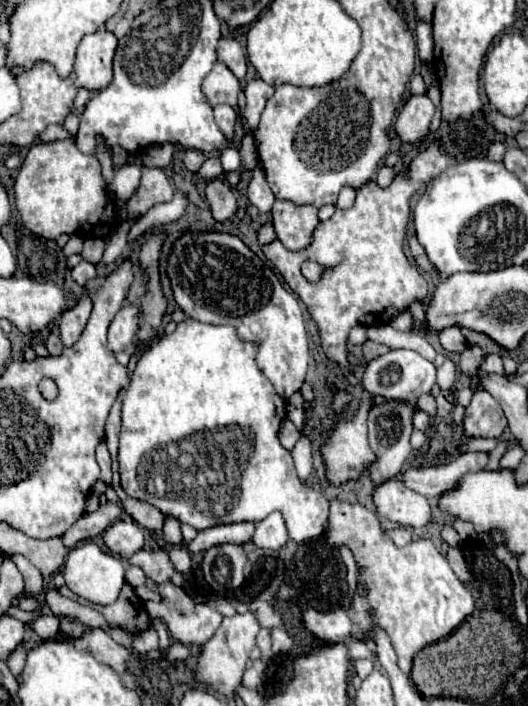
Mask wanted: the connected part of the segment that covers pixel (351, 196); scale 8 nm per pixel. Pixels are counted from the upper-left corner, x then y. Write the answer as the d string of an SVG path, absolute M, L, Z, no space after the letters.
M343 188L335 206L337 208L351 208L353 202L355 202L355 190L353 188Z

